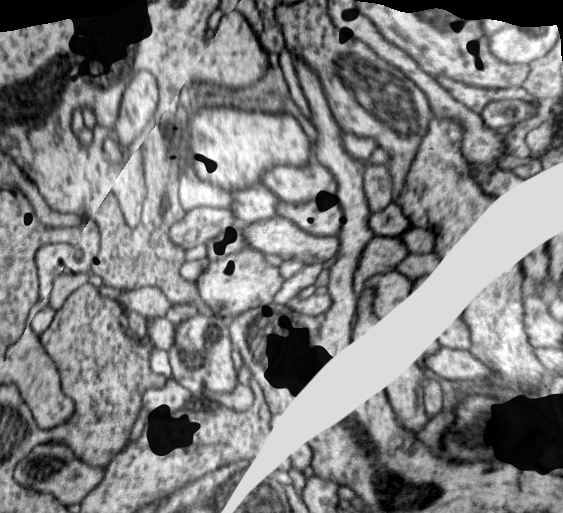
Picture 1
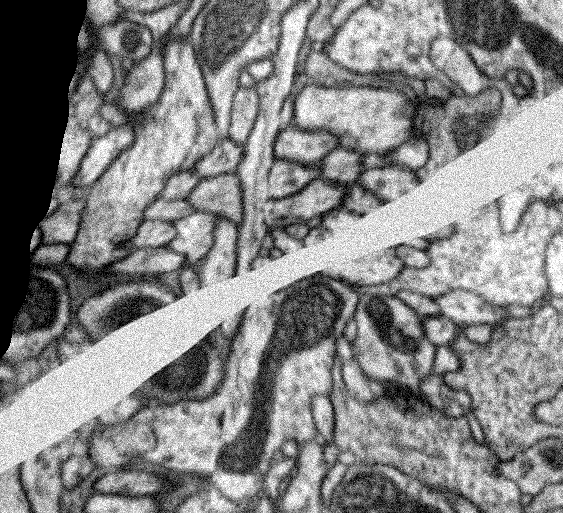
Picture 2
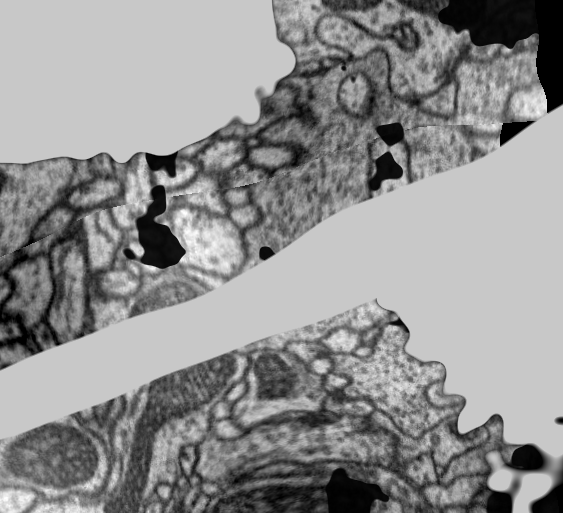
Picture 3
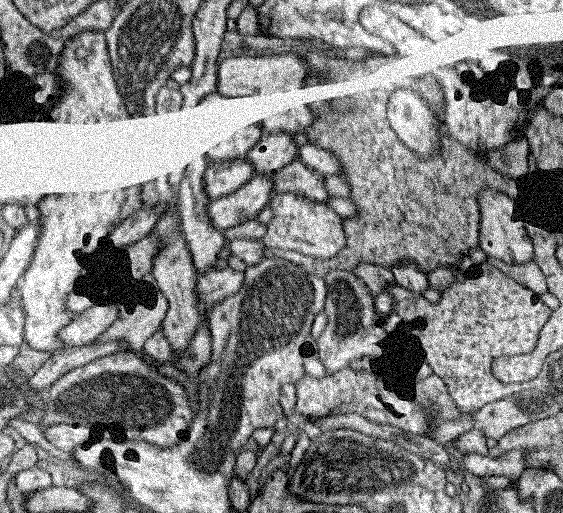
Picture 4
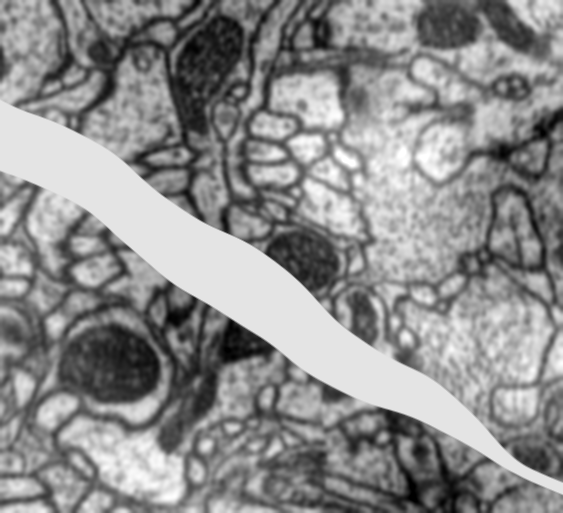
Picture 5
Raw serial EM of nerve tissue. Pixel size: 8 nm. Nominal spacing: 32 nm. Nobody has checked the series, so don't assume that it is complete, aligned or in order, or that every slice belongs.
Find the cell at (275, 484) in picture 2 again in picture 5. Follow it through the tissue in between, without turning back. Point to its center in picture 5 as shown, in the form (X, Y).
(205, 446)

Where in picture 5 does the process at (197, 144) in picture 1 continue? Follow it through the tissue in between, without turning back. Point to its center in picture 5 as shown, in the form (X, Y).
(314, 99)

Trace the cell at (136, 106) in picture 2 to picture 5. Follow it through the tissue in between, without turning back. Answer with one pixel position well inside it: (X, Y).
(71, 101)

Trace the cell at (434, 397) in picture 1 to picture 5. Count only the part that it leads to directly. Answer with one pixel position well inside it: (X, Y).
(158, 311)

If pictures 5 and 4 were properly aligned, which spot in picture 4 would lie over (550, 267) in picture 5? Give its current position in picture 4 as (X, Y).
(544, 263)

